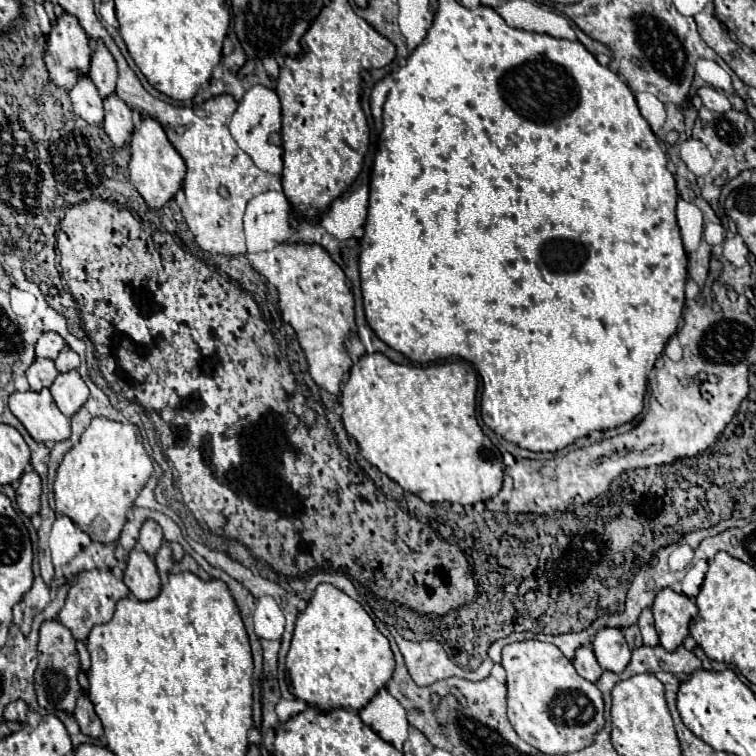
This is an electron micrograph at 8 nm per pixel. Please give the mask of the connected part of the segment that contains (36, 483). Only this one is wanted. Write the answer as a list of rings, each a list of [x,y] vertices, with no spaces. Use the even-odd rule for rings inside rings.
[[[27,471],[17,487],[17,505],[25,517],[33,517],[39,513],[39,497],[41,497],[41,479],[35,471]]]

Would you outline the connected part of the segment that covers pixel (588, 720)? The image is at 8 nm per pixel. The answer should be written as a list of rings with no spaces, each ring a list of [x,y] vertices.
[[[523,641],[505,645],[501,665],[507,671],[507,715],[513,729],[525,743],[533,745],[545,755],[563,755],[581,751],[593,743],[593,737],[605,725],[603,695],[595,685],[577,675],[573,663],[567,657],[563,657],[563,653],[555,645],[543,641]]]

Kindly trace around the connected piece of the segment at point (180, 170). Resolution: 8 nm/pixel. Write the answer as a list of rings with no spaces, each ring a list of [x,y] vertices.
[[[143,119],[139,129],[131,137],[131,161],[129,161],[129,179],[135,185],[137,193],[143,197],[149,209],[163,209],[169,199],[177,195],[185,177],[185,161],[169,143],[163,127],[155,119]]]

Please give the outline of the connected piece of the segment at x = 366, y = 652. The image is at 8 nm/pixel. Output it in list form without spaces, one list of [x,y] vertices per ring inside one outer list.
[[[321,583],[307,609],[297,615],[285,666],[291,695],[321,713],[329,713],[339,707],[363,709],[391,679],[395,659],[389,641],[377,631],[367,611],[341,589]]]

